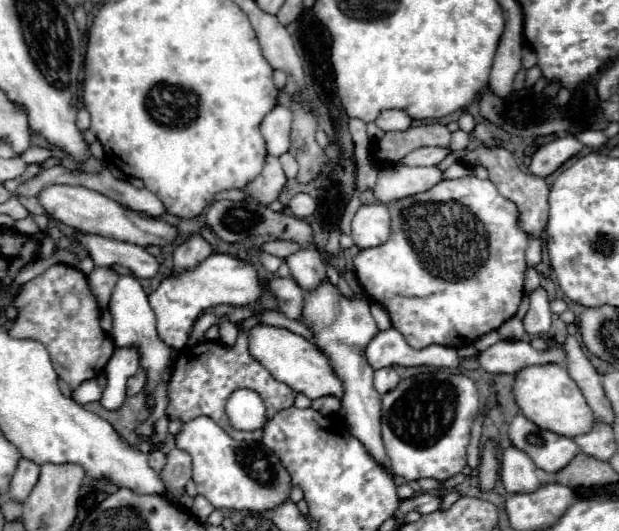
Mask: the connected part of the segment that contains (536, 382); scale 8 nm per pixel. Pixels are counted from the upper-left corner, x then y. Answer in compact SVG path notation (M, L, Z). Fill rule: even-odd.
M544 363L544 365L528 365L520 369L512 383L512 393L520 413L526 415L532 423L542 429L554 431L558 435L576 437L594 425L594 413L590 411L584 395L580 393L574 379L570 379L564 365L558 363Z

